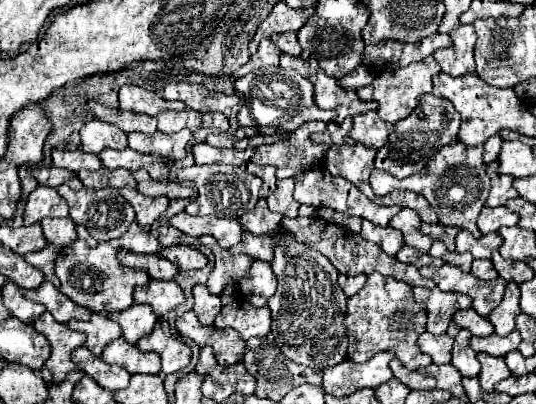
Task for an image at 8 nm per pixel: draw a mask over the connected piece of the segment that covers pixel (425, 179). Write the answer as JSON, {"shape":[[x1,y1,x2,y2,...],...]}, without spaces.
{"shape":[[460,140,450,142,448,146,442,146,436,152,436,156,420,172,416,172,404,180,398,180,384,170,374,170,370,174,370,186,378,196,384,196,384,194,392,192,394,188,418,192,436,210,440,224,460,226,460,228,472,232,474,236,480,236,480,230,476,228,476,218,478,218,480,210,484,208,488,190,490,190,490,178,486,174,486,164,482,160,482,146,464,146]]}

